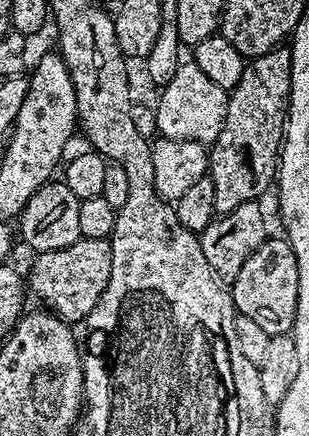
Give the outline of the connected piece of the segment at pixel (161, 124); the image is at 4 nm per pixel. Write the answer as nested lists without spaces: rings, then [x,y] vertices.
[[[182,62],[172,80],[161,89],[158,104],[154,108],[158,131],[167,140],[195,140],[213,145],[214,139],[224,126],[230,97],[228,92],[212,82],[200,66],[193,62]]]

